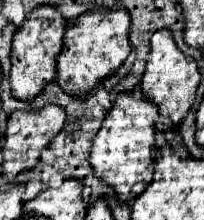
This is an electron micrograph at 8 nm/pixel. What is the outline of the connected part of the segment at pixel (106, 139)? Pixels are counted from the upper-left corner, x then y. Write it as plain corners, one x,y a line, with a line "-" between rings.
136,92
120,94
114,108
102,122
92,146
90,166
94,176
114,188
120,204
130,204
152,182
154,162
154,122
158,120
158,108
144,96
136,98

